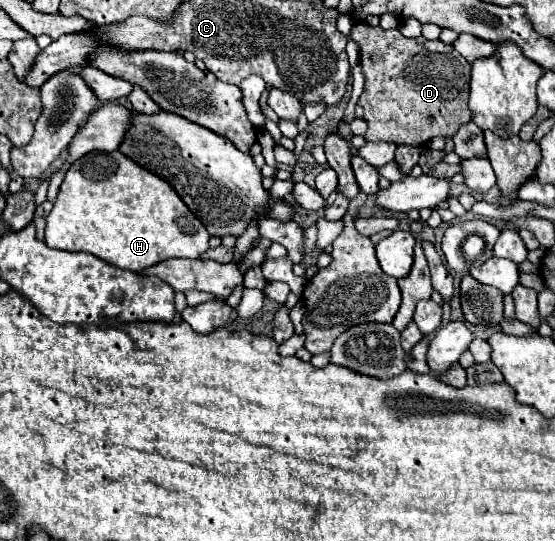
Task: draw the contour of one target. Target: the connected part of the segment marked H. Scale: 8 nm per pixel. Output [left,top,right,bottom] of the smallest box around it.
[44,151,210,273]

